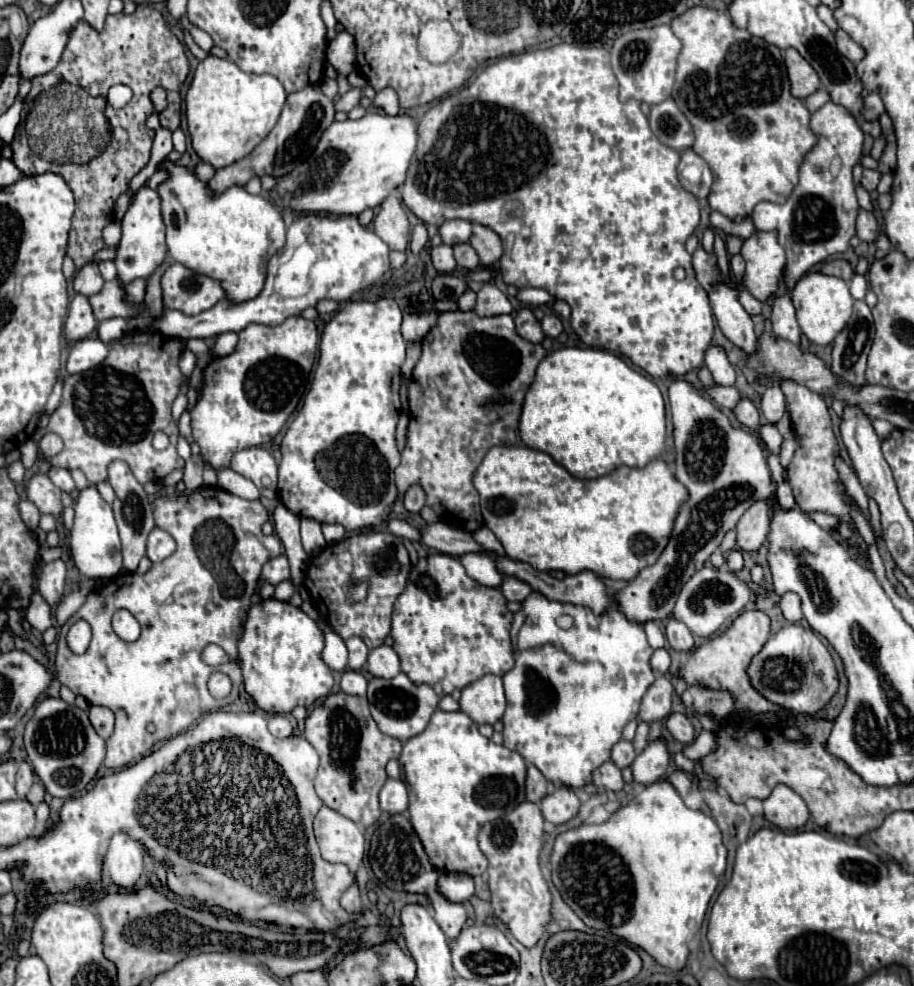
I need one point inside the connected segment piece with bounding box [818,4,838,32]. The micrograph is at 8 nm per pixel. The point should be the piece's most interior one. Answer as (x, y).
(824, 12)

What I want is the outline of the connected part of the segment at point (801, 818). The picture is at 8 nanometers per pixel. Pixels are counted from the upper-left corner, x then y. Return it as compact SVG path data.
M778 784L764 800L764 818L778 828L794 830L806 824L806 820L810 818L810 810L794 790Z

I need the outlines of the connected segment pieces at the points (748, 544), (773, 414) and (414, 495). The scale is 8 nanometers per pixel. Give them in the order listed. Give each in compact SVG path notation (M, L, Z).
M764 502L752 504L736 524L736 546L742 552L758 552L768 534L768 506Z
M772 384L764 390L762 394L762 404L760 404L760 410L764 414L764 418L772 424L776 424L784 412L786 412L786 406L784 406L784 394L780 390L778 384Z
M410 486L406 496L404 496L404 508L412 514L418 514L426 504L426 496L424 496L424 490L420 486Z

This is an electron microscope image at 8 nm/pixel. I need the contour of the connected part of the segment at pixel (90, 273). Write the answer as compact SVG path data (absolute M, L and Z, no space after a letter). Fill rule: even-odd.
M96 262L82 266L74 276L74 290L80 294L86 294L86 296L98 294L102 290L102 286L104 286L104 278L100 276Z

